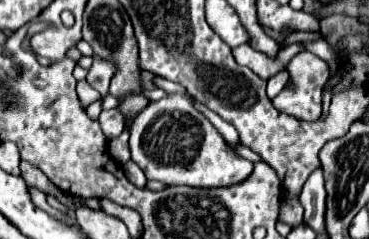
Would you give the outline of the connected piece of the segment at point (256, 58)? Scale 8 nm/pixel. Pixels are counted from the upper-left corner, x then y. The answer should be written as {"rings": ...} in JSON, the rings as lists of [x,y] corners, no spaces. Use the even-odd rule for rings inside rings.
{"rings":[[[245,44],[245,48],[233,48],[233,56],[235,56],[237,64],[251,68],[263,80],[269,80],[271,76],[275,76],[301,50],[305,50],[301,44],[291,44],[291,46],[287,46],[287,48],[283,48],[279,52],[279,58],[277,60],[271,60],[263,52],[257,52],[249,44]]]}

